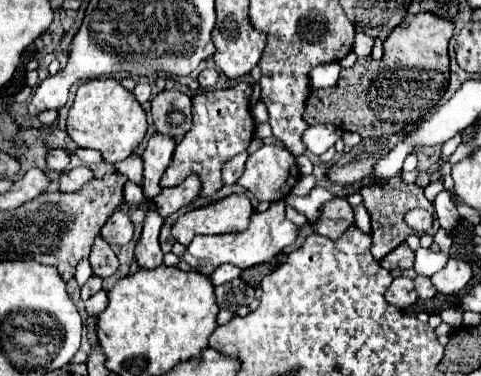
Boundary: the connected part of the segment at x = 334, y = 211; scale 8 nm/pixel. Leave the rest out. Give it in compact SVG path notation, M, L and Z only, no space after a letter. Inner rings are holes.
M334 198L320 208L320 218L316 218L316 222L310 222L310 228L320 236L336 240L352 222L352 206L344 198Z

